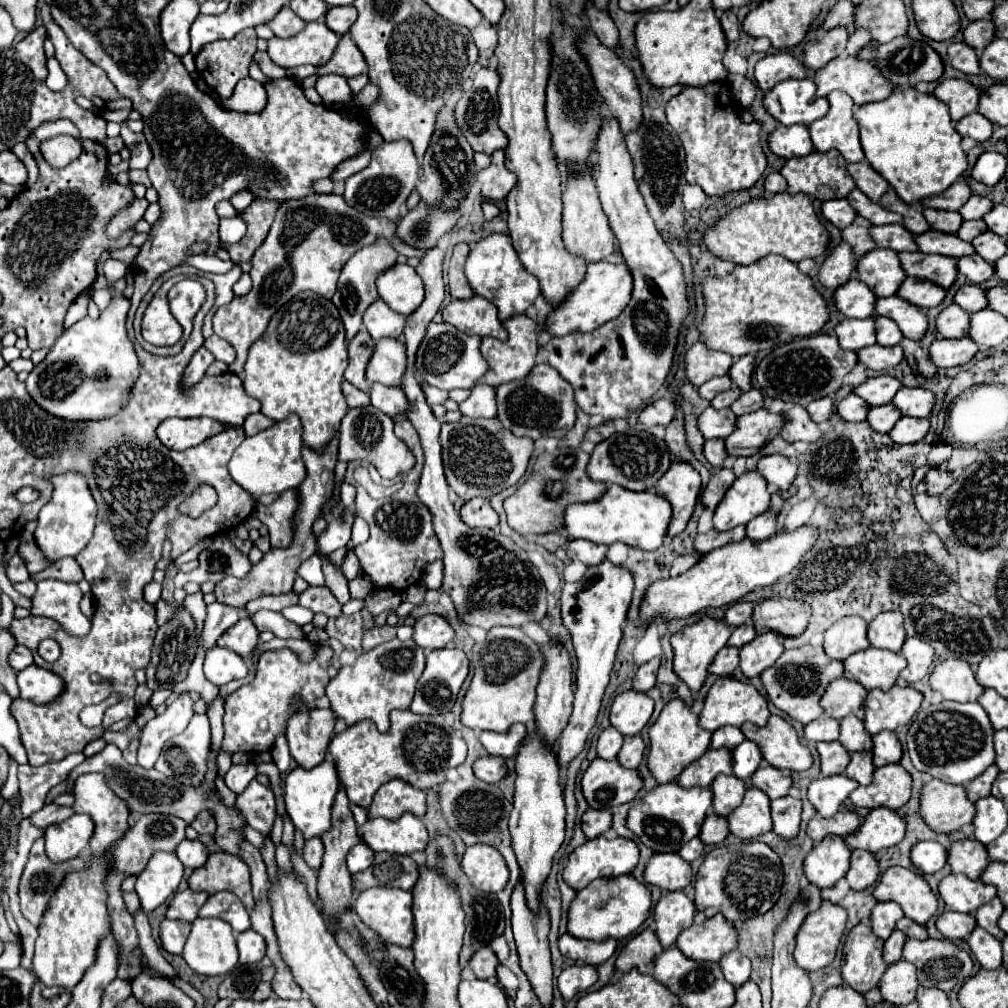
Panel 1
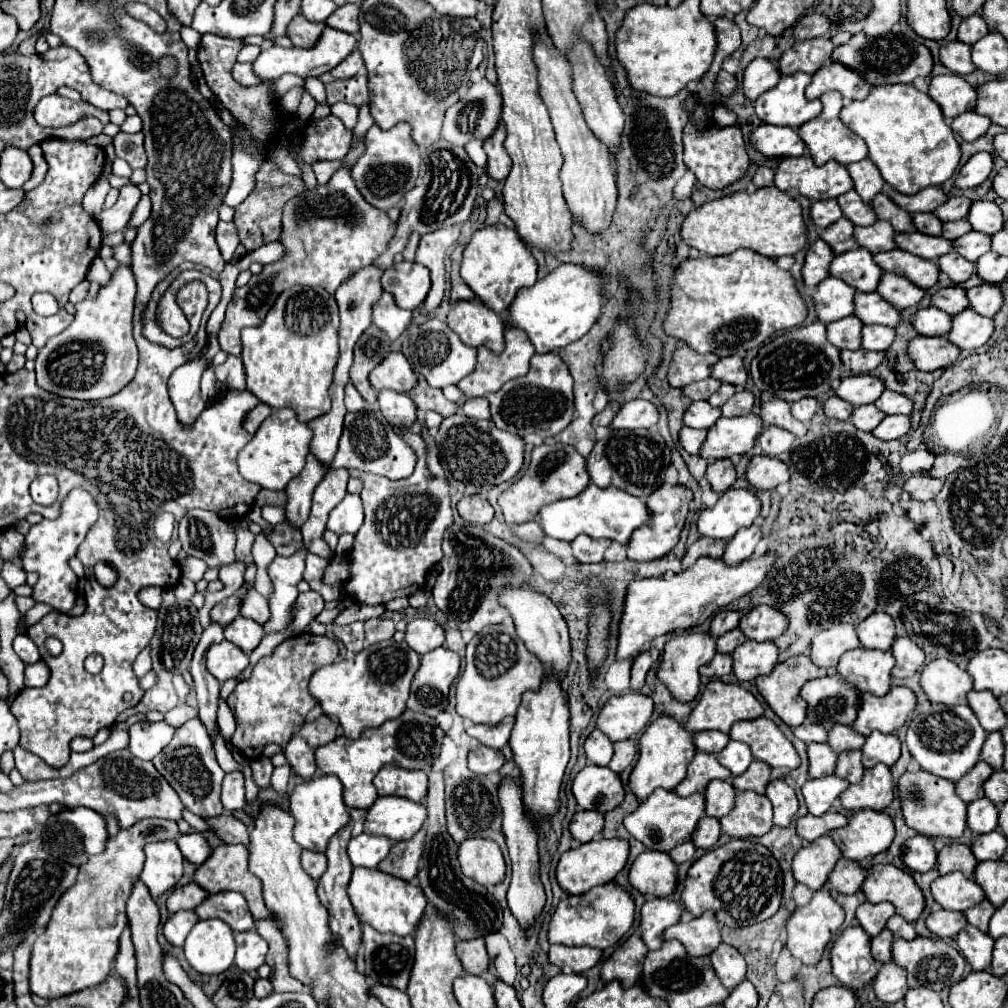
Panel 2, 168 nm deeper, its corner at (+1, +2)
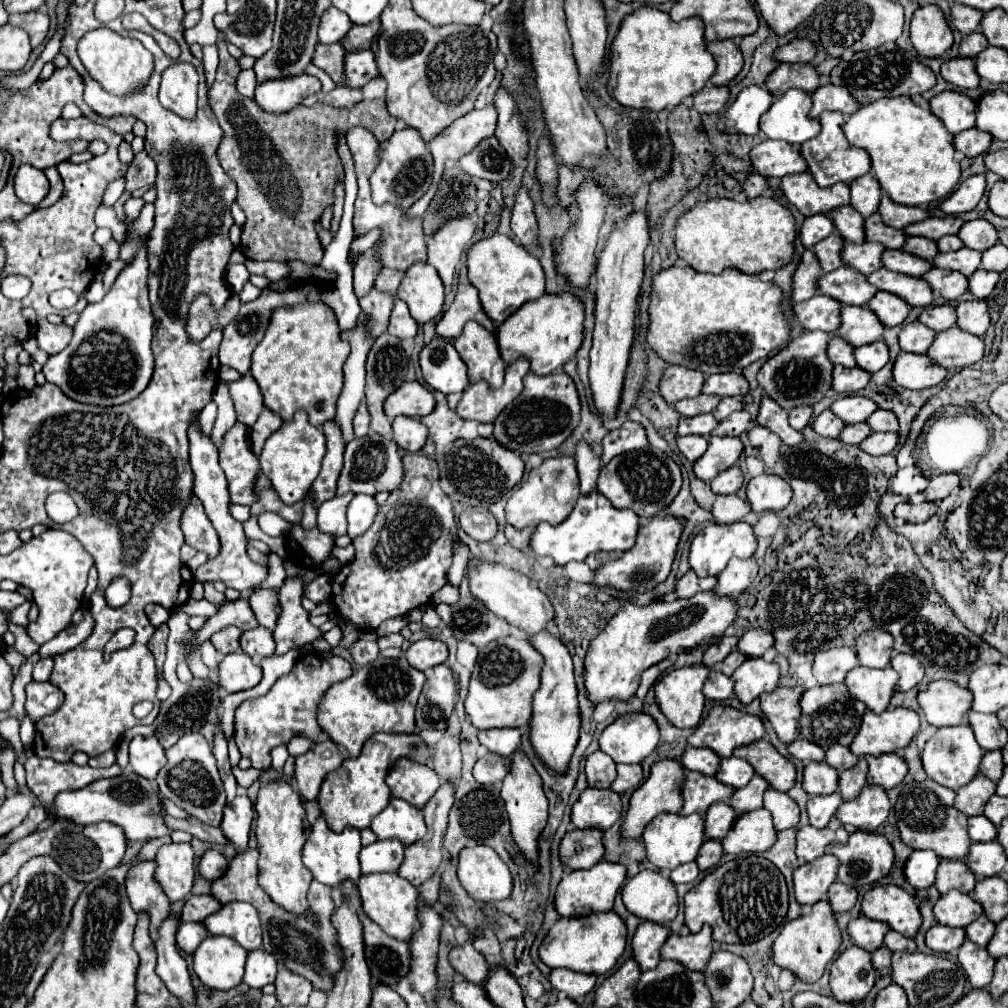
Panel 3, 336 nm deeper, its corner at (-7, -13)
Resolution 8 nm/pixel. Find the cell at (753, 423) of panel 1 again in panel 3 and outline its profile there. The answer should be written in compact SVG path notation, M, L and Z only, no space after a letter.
M712 436L706 454L694 462L694 472L700 480L712 480L722 470L734 466L742 452L744 452L744 444L740 438Z

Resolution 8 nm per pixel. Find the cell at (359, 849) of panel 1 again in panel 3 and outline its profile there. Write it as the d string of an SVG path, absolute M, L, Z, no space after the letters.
M376 840L360 852L362 874L396 872L404 858L404 846L398 840Z

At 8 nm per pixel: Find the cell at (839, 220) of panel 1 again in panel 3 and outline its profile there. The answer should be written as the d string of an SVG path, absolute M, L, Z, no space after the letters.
M816 214L816 216L810 216L804 220L804 224L800 228L800 240L806 248L812 248L814 244L824 240L832 232L834 232L834 222L824 214Z

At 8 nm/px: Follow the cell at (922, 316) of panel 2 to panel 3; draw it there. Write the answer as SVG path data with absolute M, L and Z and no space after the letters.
M912 322L906 324L898 336L900 340L900 348L904 352L914 352L914 354L926 354L926 348L930 348L930 344L934 342L936 332L932 328L926 328L924 324Z

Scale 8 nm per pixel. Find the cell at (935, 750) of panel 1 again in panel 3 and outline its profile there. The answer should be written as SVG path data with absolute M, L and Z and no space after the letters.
M948 726L948 728L938 728L936 734L926 742L922 752L922 762L928 778L932 778L934 782L946 788L958 790L978 774L982 756L984 756L984 750L976 744L974 732L970 726L954 726L954 728Z

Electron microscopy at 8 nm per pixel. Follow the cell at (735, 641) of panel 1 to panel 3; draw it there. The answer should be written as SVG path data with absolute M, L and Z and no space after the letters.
M734 650L734 652L730 652L728 656L726 656L726 660L724 660L724 666L722 666L722 672L726 674L726 676L732 676L732 672L742 664L746 660L746 656L742 654L742 652L738 652L738 650Z

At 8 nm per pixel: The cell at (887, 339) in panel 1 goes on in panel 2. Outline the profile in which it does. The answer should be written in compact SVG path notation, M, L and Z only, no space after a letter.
M864 325L862 327L862 349L866 351L886 351L894 341L894 329L884 325Z

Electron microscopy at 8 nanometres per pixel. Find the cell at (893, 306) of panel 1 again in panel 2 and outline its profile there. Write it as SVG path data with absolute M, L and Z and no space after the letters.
M856 293L854 295L854 317L858 317L864 325L888 325L896 327L898 323L898 309L890 307L888 301L882 301L878 293Z

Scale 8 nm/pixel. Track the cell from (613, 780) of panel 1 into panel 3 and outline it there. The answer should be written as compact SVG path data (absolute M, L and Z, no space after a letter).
M586 788L572 806L572 822L576 828L608 830L622 816L622 800L614 790Z

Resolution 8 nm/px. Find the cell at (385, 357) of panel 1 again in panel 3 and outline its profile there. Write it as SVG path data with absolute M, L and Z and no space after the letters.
M404 382L386 398L384 404L384 412L390 420L398 414L426 416L432 410L434 410L434 396L420 382Z

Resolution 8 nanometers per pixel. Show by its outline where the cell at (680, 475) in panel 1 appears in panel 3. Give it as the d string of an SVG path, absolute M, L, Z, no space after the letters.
M674 516L650 518L648 524L640 528L634 548L624 552L618 560L610 560L602 568L596 570L594 584L612 586L616 590L626 590L626 592L644 592L644 590L656 588L668 578L672 570L680 536L682 536L682 522L674 520Z

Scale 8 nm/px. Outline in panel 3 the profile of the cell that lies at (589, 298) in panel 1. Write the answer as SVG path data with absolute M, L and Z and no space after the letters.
M570 292L544 294L538 300L530 300L518 308L510 318L498 326L498 346L502 358L510 364L518 356L532 360L534 374L552 374L572 360L584 340L584 302Z

